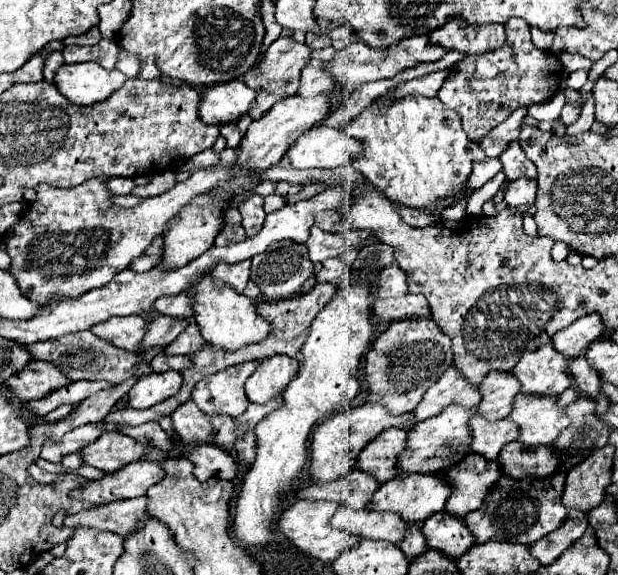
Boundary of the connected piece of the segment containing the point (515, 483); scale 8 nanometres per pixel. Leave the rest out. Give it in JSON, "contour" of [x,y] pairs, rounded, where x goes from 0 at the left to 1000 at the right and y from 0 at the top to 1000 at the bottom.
{"contour":[[[895,823],[892,830],[850,830],[850,833],[827,833],[811,826],[804,847],[791,854],[785,878],[778,885],[756,892],[749,899],[752,913],[772,944],[785,941],[830,941],[843,948],[859,948],[882,934],[885,927],[898,923],[917,899],[917,885],[908,875],[908,857],[914,847],[914,823]]]}

